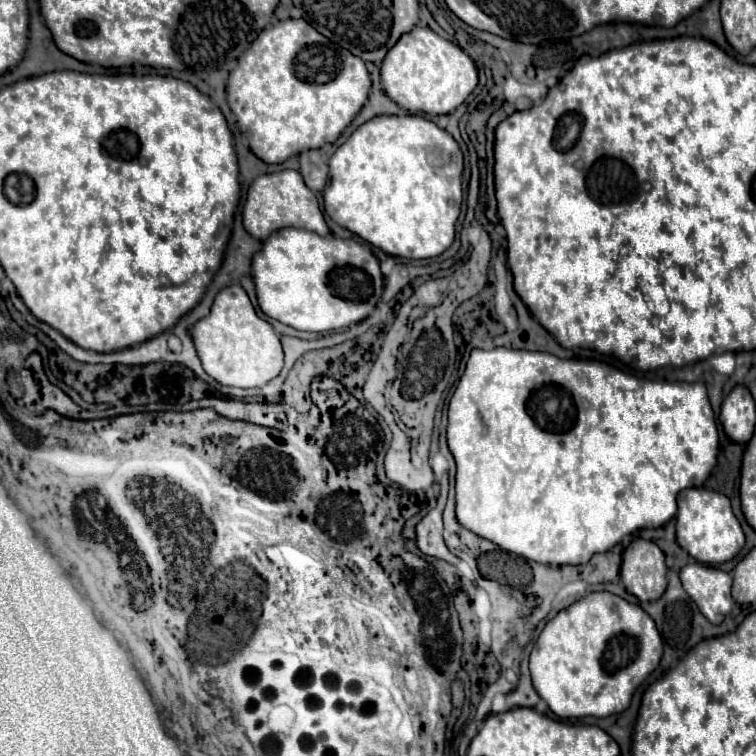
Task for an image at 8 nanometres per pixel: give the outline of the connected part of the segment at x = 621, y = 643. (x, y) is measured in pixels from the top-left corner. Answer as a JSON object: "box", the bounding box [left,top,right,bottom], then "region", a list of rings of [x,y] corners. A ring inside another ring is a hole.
{"box":[530,591,662,717],"region":[[[594,591],[546,623],[530,653],[530,673],[534,689],[558,717],[608,717],[628,709],[632,693],[658,667],[662,651],[662,637],[656,623],[640,605],[628,603],[608,591]]]}

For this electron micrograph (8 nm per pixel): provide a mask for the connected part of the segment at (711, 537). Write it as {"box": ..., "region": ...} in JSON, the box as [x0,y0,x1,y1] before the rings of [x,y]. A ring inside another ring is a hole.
{"box":[676,487,744,565],"region":[[[704,487],[686,489],[678,495],[676,539],[682,549],[686,549],[694,559],[706,565],[730,561],[744,547],[744,531],[736,515],[732,513],[730,499],[722,493]]]}

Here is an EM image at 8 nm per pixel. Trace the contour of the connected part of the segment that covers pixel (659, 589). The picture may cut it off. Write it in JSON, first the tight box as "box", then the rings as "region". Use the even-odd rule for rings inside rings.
{"box":[622,539,668,601],"region":[[[634,539],[622,559],[622,583],[626,591],[636,595],[640,601],[656,601],[668,587],[664,553],[654,541]]]}

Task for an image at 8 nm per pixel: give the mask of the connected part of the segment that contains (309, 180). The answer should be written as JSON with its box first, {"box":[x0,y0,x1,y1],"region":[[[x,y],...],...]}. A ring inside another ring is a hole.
{"box":[300,149,328,191],"region":[[[320,149],[300,153],[300,173],[312,191],[322,191],[328,181],[326,155]]]}

